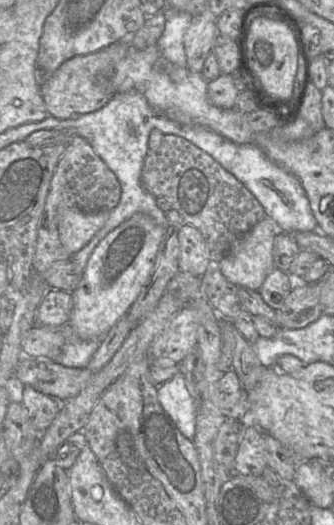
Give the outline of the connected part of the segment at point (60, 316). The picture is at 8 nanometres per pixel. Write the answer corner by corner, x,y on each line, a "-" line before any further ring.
50,289
38,307
36,323
50,328
59,328
69,323
72,308
71,292

